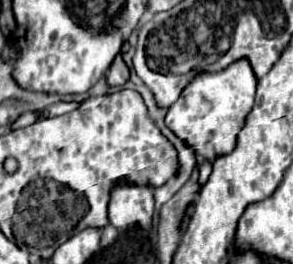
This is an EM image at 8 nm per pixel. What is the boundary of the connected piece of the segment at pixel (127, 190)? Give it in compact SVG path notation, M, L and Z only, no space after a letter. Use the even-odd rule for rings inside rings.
M124 183L114 187L108 217L116 229L128 227L150 229L152 215L154 215L154 195L150 187L130 187Z

